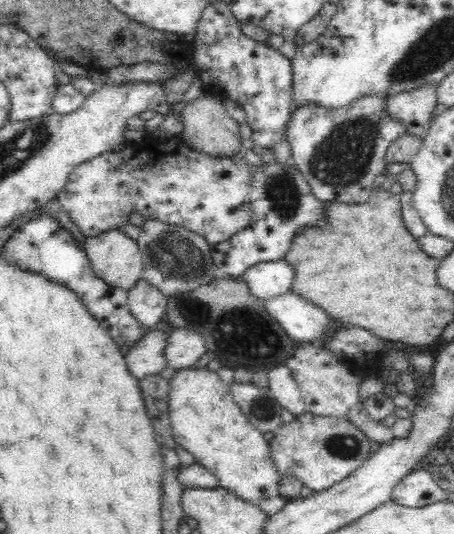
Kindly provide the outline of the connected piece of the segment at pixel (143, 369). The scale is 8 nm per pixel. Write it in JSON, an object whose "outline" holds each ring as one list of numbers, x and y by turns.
{"outline":[[153,328,141,340,131,345,124,355,127,372,137,380,141,380,149,375,159,375,168,368,164,355,166,338,165,332]]}

